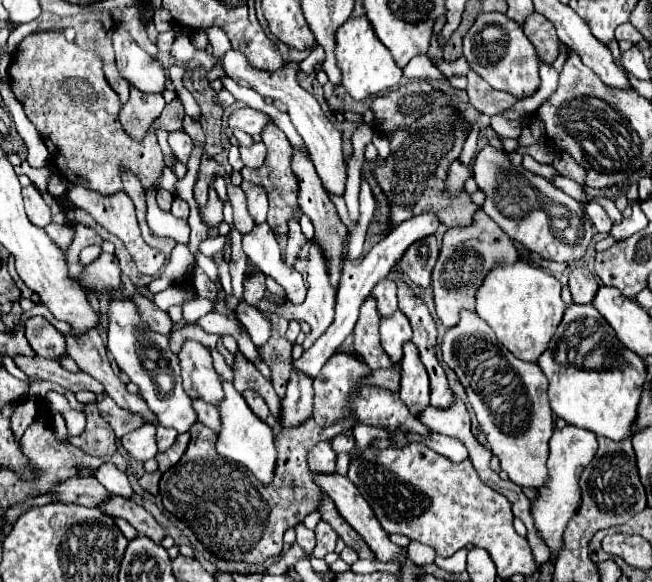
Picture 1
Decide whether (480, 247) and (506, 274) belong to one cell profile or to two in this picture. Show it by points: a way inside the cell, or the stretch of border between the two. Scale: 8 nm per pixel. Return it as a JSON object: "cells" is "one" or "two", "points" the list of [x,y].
{"cells":"two","points":[[474,310],[476,305],[475,293],[482,285],[485,275],[493,267],[496,267],[496,264],[500,262],[513,264],[519,258]]}

